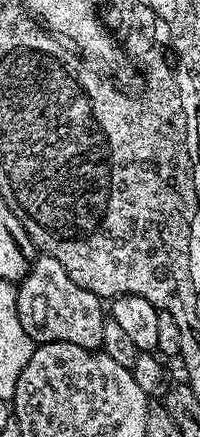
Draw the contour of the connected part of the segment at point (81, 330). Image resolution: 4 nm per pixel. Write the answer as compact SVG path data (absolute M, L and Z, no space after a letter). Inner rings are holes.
M38 255L28 274L16 285L16 290L19 322L23 322L23 330L27 330L34 345L62 340L94 350L102 347L103 326L107 319L106 309L105 312L101 309L102 297L91 294L91 290L83 290L55 258Z

